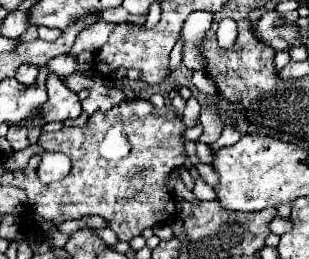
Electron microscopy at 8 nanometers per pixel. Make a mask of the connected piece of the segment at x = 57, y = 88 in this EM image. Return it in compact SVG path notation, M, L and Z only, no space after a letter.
M50 75L46 79L46 89L48 101L42 105L42 117L46 119L46 123L64 121L68 117L78 117L82 113L78 95L70 91L64 83L60 83L56 75Z

